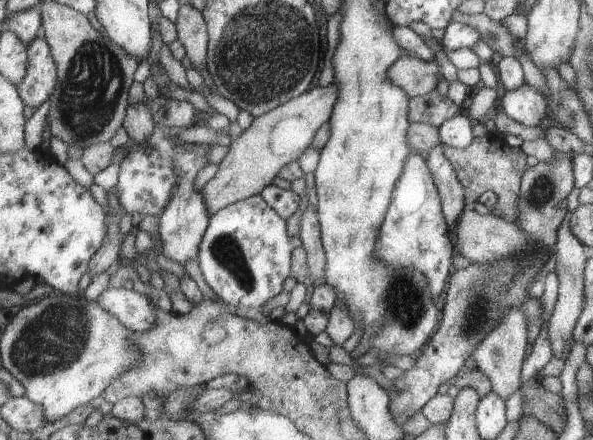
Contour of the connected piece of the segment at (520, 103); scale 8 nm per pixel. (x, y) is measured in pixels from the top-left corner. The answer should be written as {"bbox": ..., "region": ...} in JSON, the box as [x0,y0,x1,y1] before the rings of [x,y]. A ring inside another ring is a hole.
{"bbox":[501,84,548,127],"region":[[[525,84],[501,97],[501,108],[509,119],[527,127],[539,127],[548,115],[548,99],[533,86]]]}

